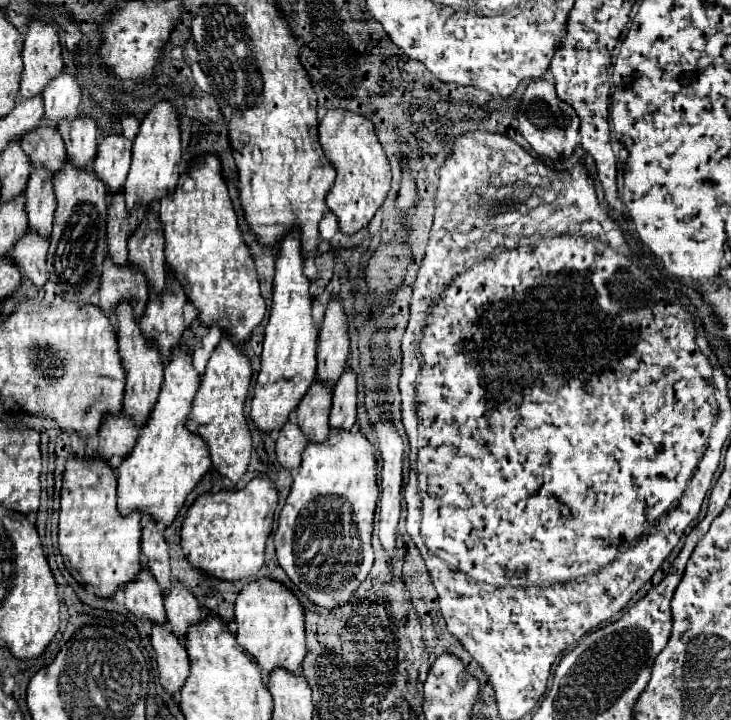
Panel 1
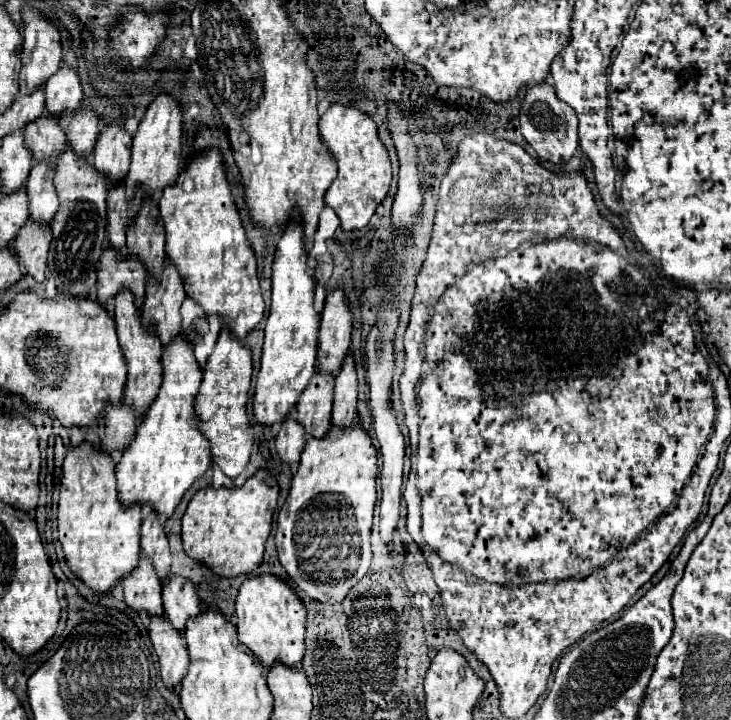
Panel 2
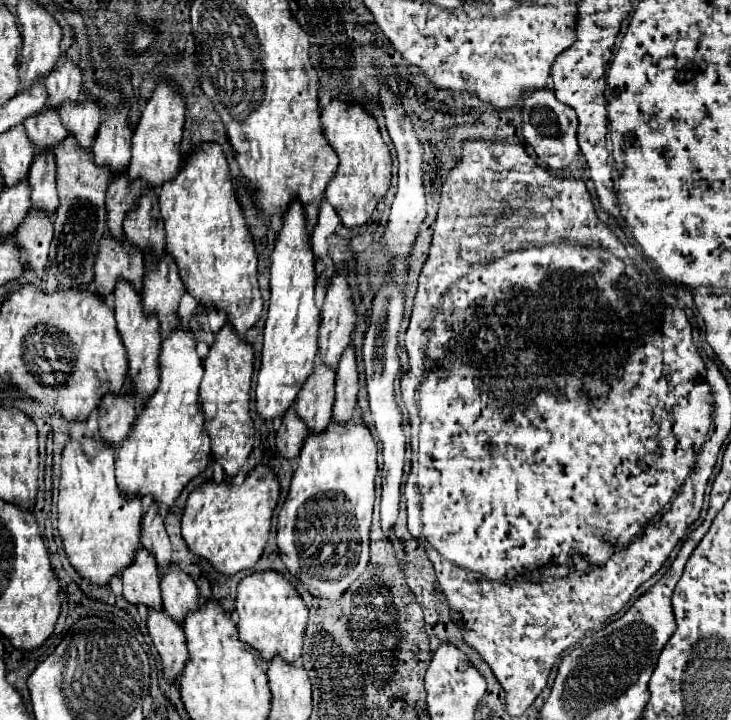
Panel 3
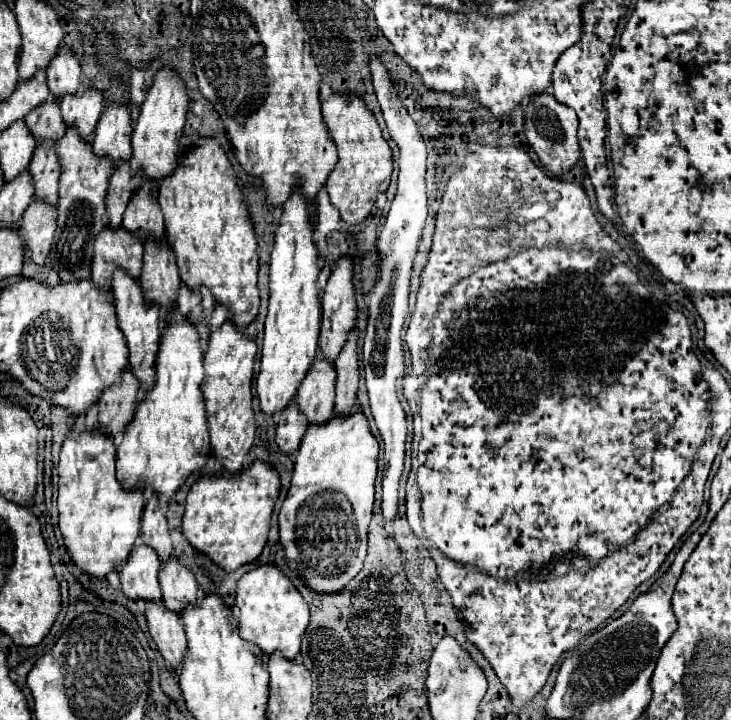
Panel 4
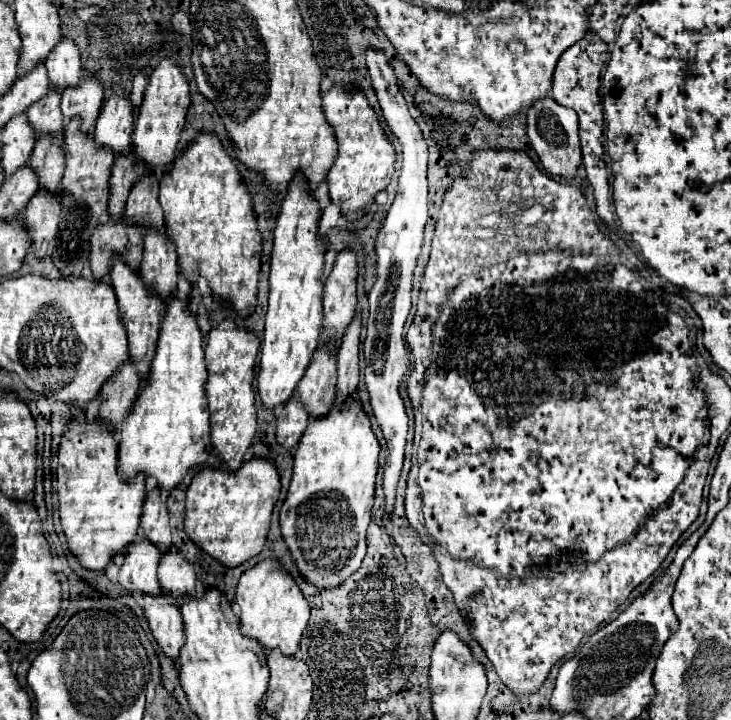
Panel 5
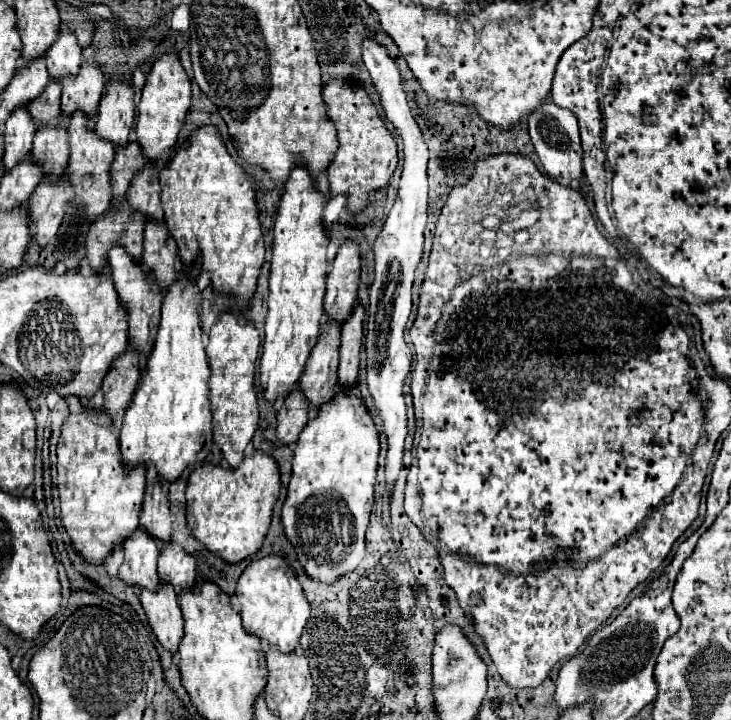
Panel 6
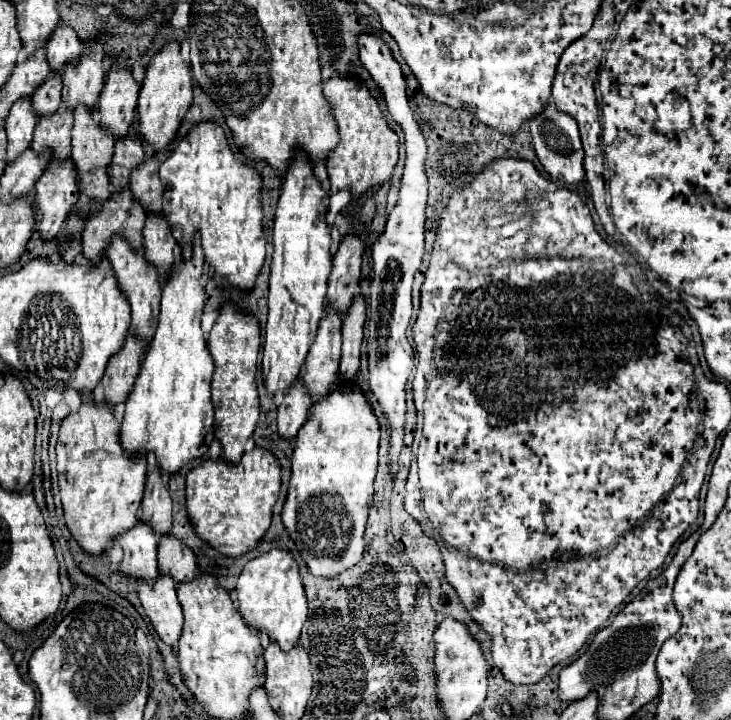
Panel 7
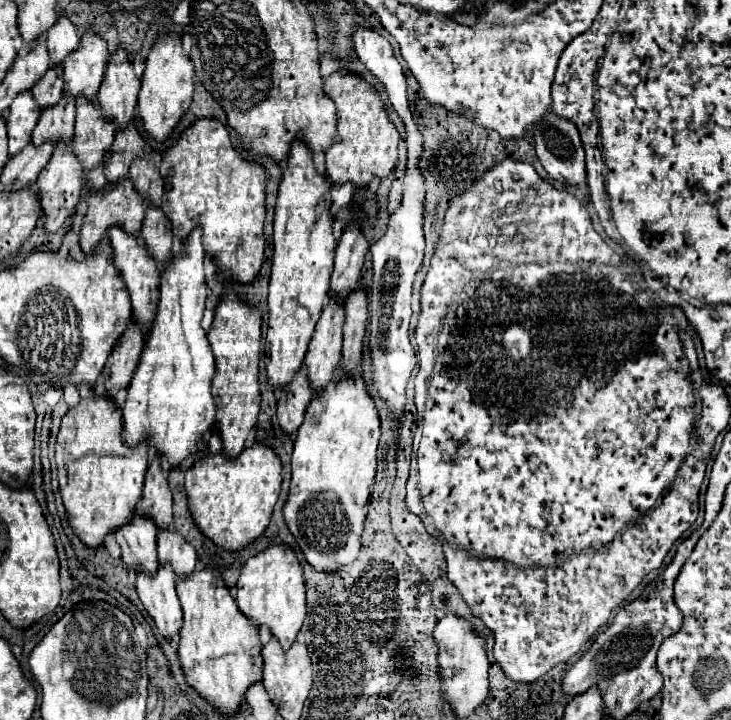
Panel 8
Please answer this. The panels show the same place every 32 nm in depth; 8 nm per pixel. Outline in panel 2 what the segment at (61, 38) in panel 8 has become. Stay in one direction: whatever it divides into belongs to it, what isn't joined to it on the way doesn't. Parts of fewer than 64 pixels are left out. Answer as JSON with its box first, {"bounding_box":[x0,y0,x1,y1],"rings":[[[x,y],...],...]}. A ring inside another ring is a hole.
{"bounding_box":[44,64,82,116],"rings":[[[62,64],[58,74],[52,74],[44,86],[46,92],[46,110],[54,116],[60,116],[64,108],[78,108],[82,100],[80,76],[68,64]]]}

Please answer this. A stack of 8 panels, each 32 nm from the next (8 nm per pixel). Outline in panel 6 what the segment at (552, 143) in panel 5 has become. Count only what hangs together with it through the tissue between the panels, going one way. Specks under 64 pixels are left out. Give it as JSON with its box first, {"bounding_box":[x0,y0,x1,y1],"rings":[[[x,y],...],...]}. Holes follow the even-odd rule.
{"bounding_box":[528,102,584,180],"rings":[[[544,102],[538,110],[534,110],[534,114],[530,114],[528,132],[534,144],[534,150],[550,178],[576,180],[584,174],[582,172],[584,154],[582,154],[582,144],[580,144],[580,134],[578,134],[578,122],[570,110],[564,110],[552,102]]]}

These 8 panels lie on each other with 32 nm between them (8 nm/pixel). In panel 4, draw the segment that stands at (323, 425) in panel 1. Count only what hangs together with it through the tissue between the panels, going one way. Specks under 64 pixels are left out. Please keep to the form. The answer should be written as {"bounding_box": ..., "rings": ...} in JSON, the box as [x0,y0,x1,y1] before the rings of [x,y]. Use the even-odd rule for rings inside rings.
{"bounding_box":[296,354,336,424],"rings":[[[318,354],[310,366],[310,374],[306,374],[296,394],[296,402],[310,422],[320,424],[332,418],[334,384],[336,384],[334,362],[326,362],[326,358]]]}

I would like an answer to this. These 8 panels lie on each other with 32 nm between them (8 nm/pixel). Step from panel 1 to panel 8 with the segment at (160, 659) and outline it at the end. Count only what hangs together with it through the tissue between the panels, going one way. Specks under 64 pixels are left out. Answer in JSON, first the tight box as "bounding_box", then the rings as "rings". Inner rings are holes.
{"bounding_box":[136,566,182,638],"rings":[[[158,566],[156,574],[146,574],[138,570],[136,578],[136,592],[146,608],[146,612],[156,622],[158,630],[166,638],[174,638],[182,626],[182,610],[176,596],[176,580],[174,570],[162,570]]]}

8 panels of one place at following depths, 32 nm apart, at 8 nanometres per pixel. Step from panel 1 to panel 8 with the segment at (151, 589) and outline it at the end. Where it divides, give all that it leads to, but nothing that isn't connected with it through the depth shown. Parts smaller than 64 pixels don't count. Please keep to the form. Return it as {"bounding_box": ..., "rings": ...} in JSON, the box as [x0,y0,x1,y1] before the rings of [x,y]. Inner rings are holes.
{"bounding_box":[116,512,158,572],"rings":[[[134,512],[134,518],[128,526],[118,528],[116,540],[122,548],[122,560],[128,568],[154,572],[158,568],[156,558],[156,532],[150,518],[142,518],[142,514]]]}

